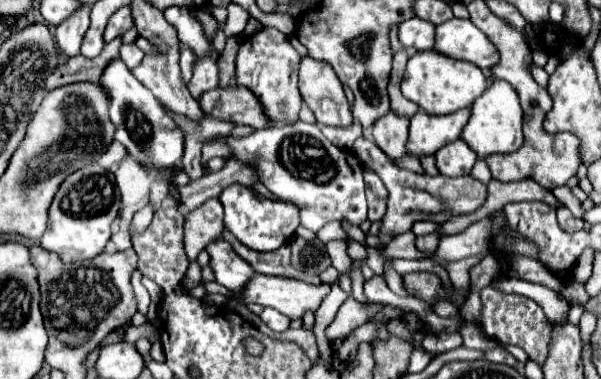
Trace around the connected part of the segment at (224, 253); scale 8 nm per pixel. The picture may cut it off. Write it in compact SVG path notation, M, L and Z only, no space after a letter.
M220 238L206 246L210 254L210 266L214 268L216 282L230 290L244 290L244 286L254 278L254 270L248 262L244 262L232 246Z

